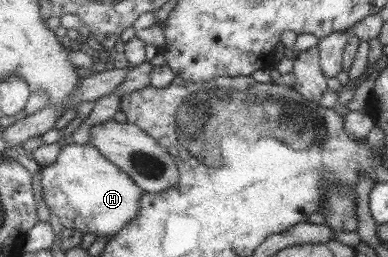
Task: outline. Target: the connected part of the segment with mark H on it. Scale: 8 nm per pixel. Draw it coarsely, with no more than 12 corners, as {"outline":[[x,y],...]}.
{"outline":[[93,144],[42,169],[61,224],[111,240],[140,213],[141,186]]}

